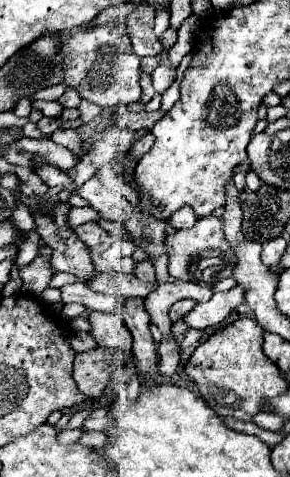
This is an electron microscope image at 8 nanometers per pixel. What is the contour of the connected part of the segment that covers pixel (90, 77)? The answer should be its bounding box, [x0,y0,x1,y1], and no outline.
[61,22,141,108]

